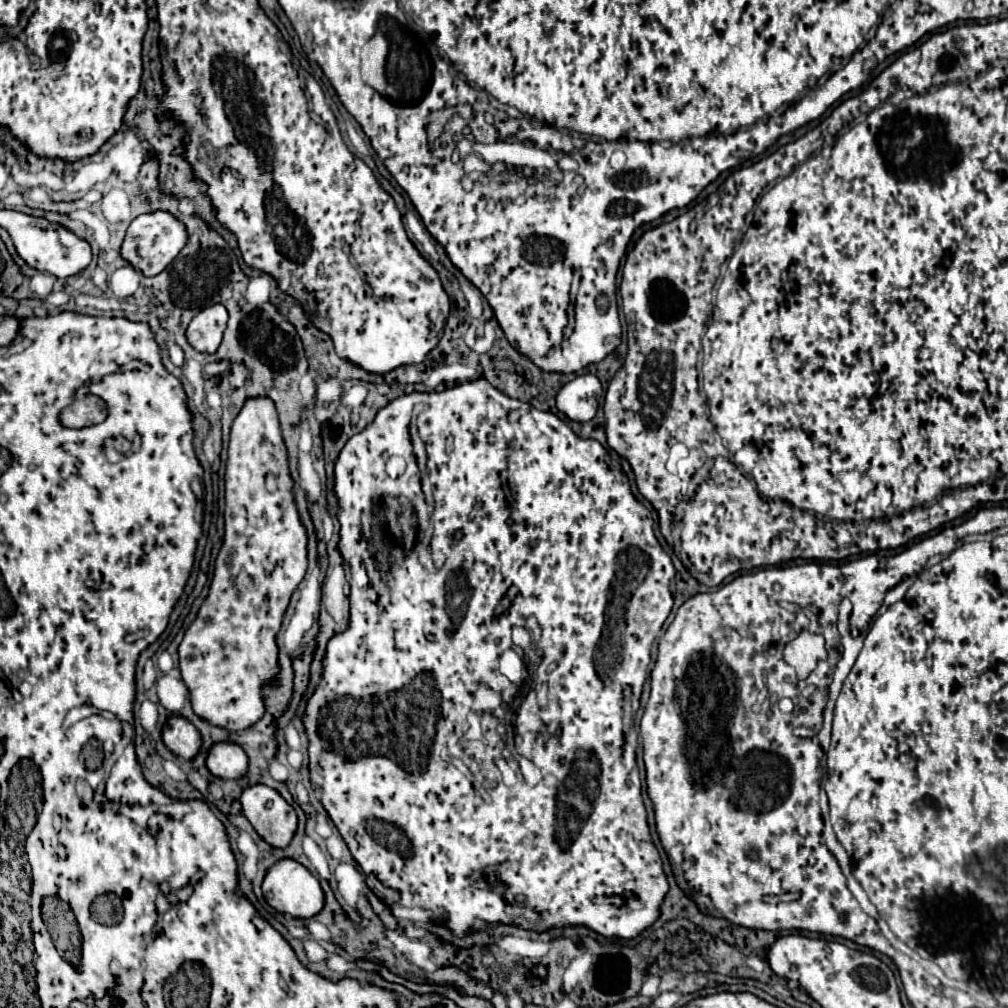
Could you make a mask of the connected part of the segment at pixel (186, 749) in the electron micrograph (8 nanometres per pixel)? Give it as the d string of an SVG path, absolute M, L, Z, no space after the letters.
M171 715L161 731L167 749L183 759L193 759L201 747L201 735L197 729L181 715Z

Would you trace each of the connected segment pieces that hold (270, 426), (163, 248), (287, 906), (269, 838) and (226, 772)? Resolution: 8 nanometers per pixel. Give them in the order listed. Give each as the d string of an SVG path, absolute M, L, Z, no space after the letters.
M257 397L257 399L249 399L245 403L245 407L241 409L241 413L237 415L233 427L231 427L231 441L229 441L229 459L227 459L227 471L225 471L225 535L223 535L223 545L221 551L215 559L215 573L213 573L213 581L209 587L209 595L203 601L197 619L191 623L191 627L187 629L181 645L179 645L179 669L181 669L181 677L189 689L189 699L191 699L191 707L193 711L209 721L211 725L229 729L229 731L239 731L239 729L247 729L249 725L253 725L261 713L265 713L263 707L263 699L261 699L261 685L267 681L273 681L275 673L277 673L277 643L275 643L275 635L281 627L281 619L283 613L289 605L291 593L297 589L297 585L301 583L305 569L307 569L307 533L305 527L299 521L299 513L295 507L295 499L291 493L293 481L289 475L289 467L287 467L287 453L285 453L285 445L281 441L281 431L279 431L279 421L277 421L277 411L273 401L269 401L267 397Z
M155 211L151 215L139 215L129 225L121 247L121 257L143 273L143 267L147 267L147 263L165 263L165 265L171 263L177 257L177 253L183 249L185 241L187 241L187 233L181 221L177 221L167 211Z
M281 859L277 863L273 863L263 879L261 885L263 897L265 901L279 913L287 913L299 919L309 919L313 915L317 915L323 909L323 889L317 881L317 877L313 877L299 861L295 859Z
M267 785L245 789L241 795L241 807L243 815L265 843L279 849L289 845L297 829L297 815L275 789Z
M215 743L205 761L207 769L221 779L237 779L245 775L247 769L247 755L245 751L235 743Z

